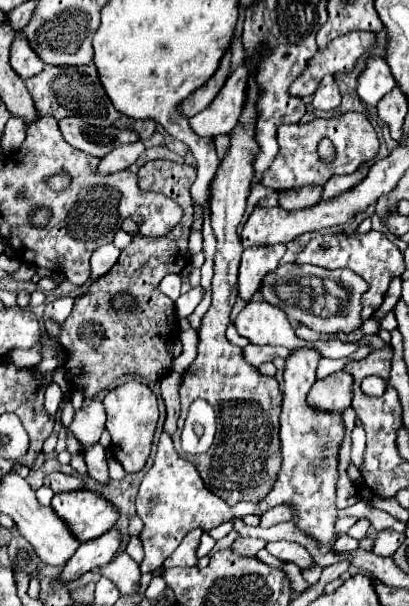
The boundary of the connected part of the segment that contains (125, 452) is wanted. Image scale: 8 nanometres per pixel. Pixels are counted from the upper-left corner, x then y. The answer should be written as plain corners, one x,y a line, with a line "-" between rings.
127,381
127,383
119,385
117,389
109,391
103,399
103,405
107,411
107,431
111,433
113,455
119,459
119,463
123,465
123,469
127,473
143,469
143,465
149,457
153,433
155,433
157,419
159,419
157,399
155,399
153,391
139,381

